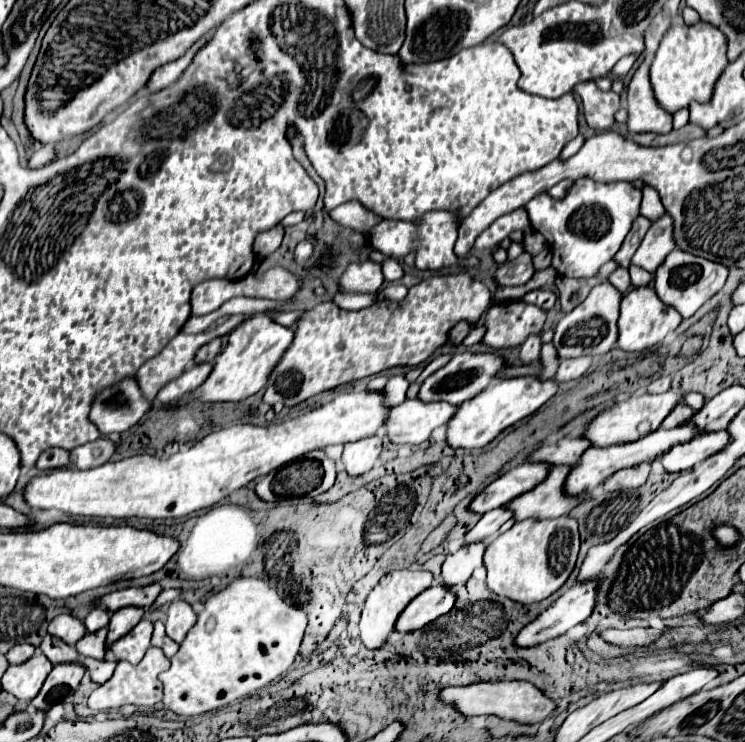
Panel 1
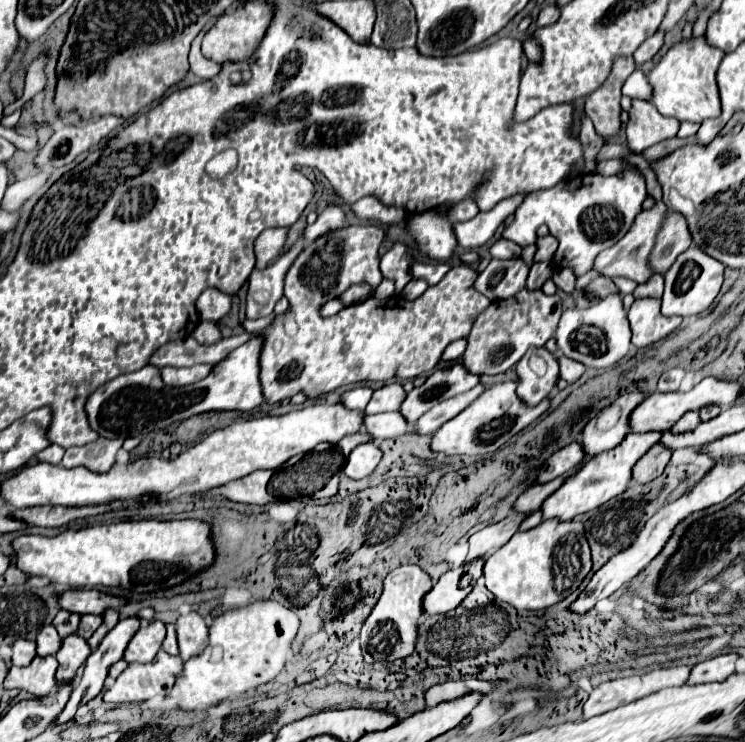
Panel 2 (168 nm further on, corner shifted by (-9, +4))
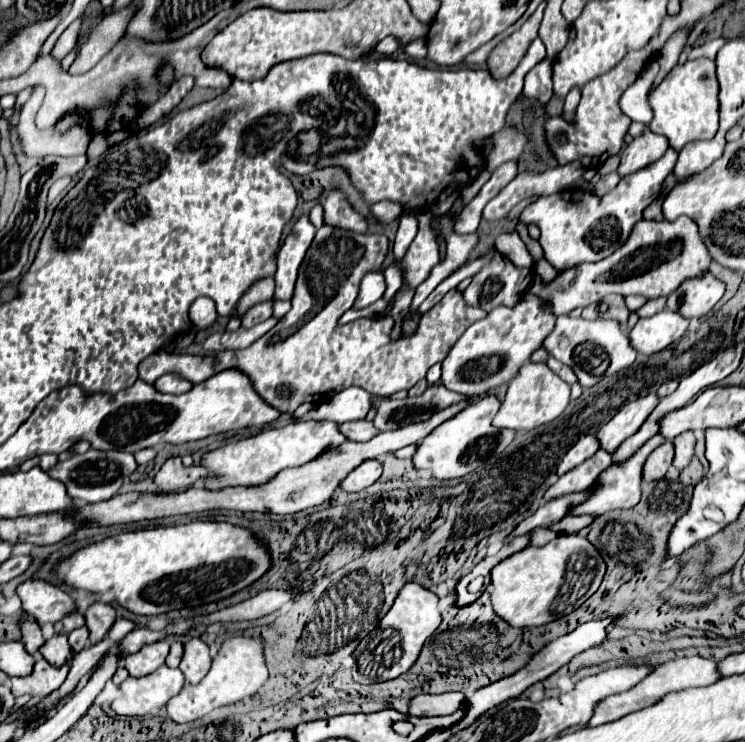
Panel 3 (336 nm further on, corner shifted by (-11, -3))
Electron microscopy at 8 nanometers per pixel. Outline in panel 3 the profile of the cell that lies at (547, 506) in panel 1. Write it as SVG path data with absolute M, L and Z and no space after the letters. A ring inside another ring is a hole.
M655 435L643 447L639 447L639 451L635 451L629 459L625 459L623 463L609 465L603 473L599 473L597 483L593 485L593 493L589 493L589 497L583 503L571 507L569 515L593 515L593 517L597 517L597 515L603 515L603 513L613 511L613 509L635 507L639 503L639 499L641 499L641 469L643 469L643 463L649 457L649 453L653 449L657 449L663 441L665 439L661 435Z

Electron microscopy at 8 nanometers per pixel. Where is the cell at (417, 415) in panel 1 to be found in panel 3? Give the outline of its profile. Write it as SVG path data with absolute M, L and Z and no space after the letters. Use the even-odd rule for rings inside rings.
M367 419L349 421L349 423L343 423L339 427L345 433L345 437L351 441L369 441L371 437L375 437L379 433L377 427L373 425L373 421L367 421Z

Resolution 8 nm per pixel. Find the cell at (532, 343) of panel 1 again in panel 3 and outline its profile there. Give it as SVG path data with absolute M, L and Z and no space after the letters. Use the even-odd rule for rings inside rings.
M527 363L519 371L519 375L509 383L501 409L495 415L495 427L507 427L523 433L543 423L549 423L565 411L569 403L569 391L571 387L563 379L559 379L545 363Z

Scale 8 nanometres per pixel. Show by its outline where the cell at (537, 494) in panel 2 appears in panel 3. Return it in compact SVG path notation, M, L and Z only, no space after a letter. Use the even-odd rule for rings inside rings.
M599 449L585 463L581 463L575 469L571 469L563 477L559 477L559 481L545 491L543 499L551 501L551 499L557 499L557 497L563 497L563 495L585 491L589 485L593 485L593 481L597 479L597 475L603 469L607 469L607 465L611 465L611 463L613 463L613 457L609 453L605 453L603 449Z

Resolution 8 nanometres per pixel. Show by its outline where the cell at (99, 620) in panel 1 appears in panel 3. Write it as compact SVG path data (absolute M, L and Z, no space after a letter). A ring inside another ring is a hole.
M79 627L75 631L69 633L69 643L73 651L83 651L89 645L89 629L87 627Z

